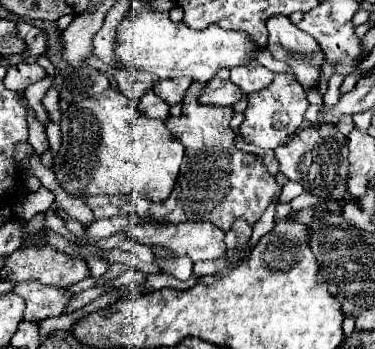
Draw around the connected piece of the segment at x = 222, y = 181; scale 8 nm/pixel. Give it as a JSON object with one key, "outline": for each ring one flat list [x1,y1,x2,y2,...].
{"outline":[[194,81,186,91,186,99,182,103,182,115,178,119,166,119,166,127,180,135,180,143,184,145,184,161,180,175,176,179,174,191,170,197,158,205,146,201,138,195,128,197,88,197,88,207,94,215,140,215,140,217,156,217,158,221,210,221,218,225,222,231,228,231,234,219,244,217,250,225,254,225,272,197,280,191,276,179,266,171,260,156,245,153,236,147,234,131,230,129,230,119,234,115,232,107,216,107,202,105,198,101,200,91,206,85]]}

